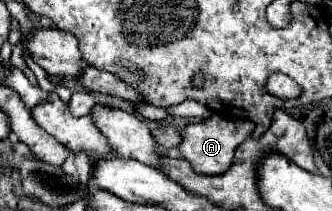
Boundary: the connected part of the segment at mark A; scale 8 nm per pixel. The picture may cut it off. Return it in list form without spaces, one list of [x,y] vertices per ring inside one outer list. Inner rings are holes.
[[[213,115],[207,121],[187,125],[187,129],[181,133],[181,155],[191,163],[193,171],[203,173],[203,175],[221,175],[231,167],[235,147],[245,141],[253,133],[253,123],[249,119],[227,119],[221,115]]]

